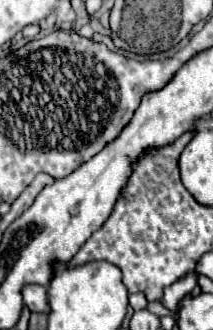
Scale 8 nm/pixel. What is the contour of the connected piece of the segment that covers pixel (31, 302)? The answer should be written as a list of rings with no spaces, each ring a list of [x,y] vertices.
[[[27,284],[27,286],[23,286],[21,296],[23,296],[23,304],[25,304],[31,312],[49,312],[47,288],[45,288],[45,286]]]

